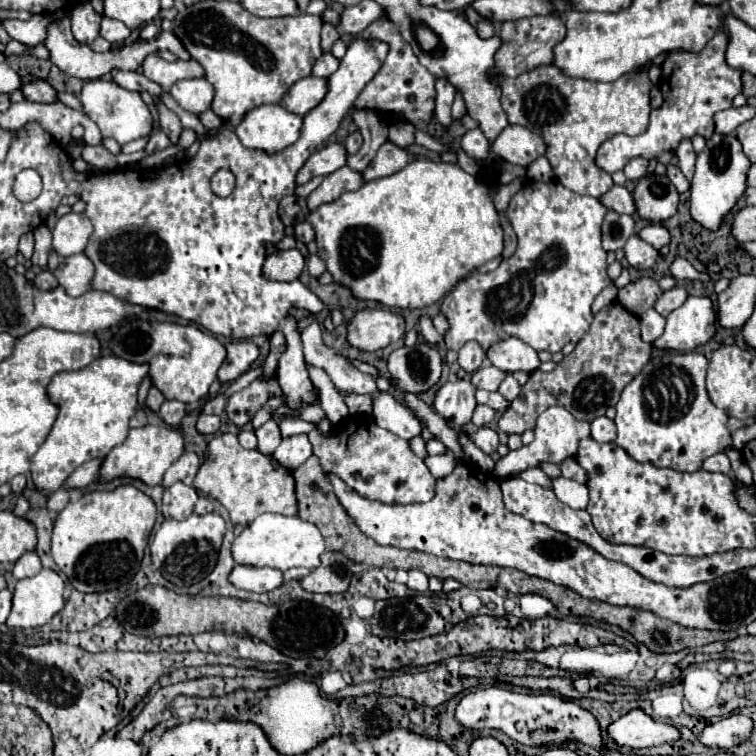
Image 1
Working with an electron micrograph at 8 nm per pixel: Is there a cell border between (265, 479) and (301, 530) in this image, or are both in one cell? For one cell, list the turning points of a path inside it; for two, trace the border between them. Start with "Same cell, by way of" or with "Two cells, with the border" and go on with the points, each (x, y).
Two cells, with the border (244, 526), (249, 525), (252, 521), (254, 521), (254, 519), (256, 519), (256, 517), (259, 517), (264, 513), (270, 512), (287, 516), (298, 515)

